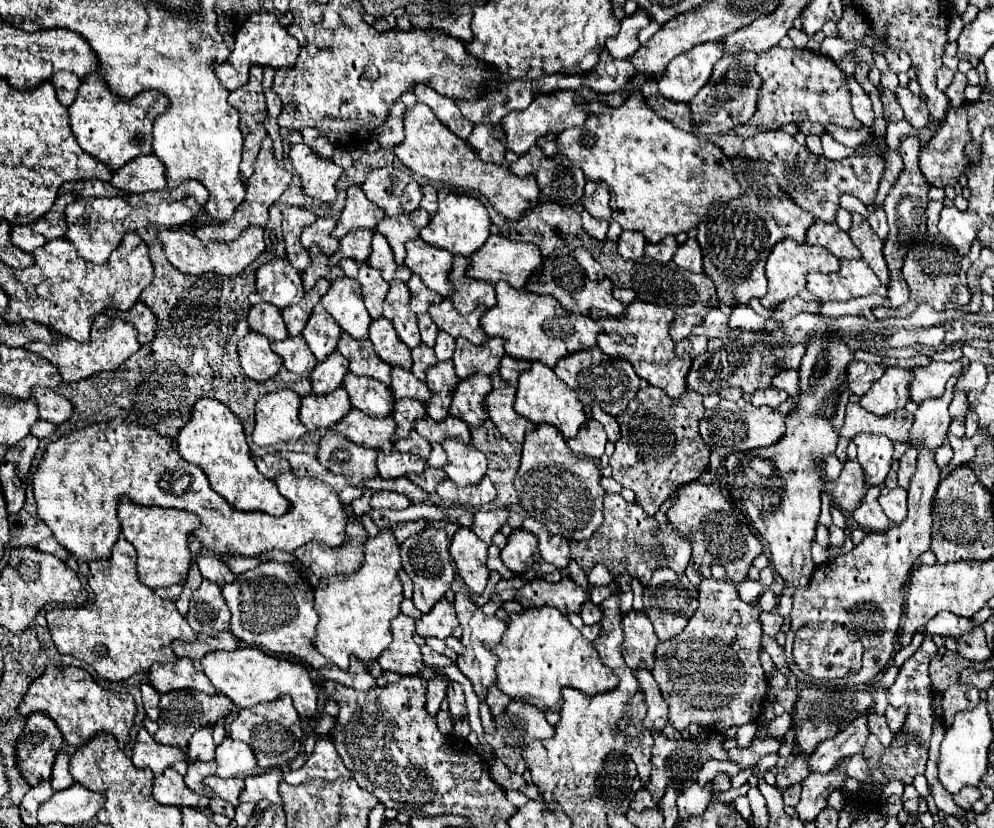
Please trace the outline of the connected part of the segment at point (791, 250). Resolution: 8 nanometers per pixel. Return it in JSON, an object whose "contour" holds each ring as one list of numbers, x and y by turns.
{"contour":[[780,240,776,244,766,260,766,276,768,276,768,292,760,300,766,308,776,308,782,304,788,296,796,296,804,286,806,286,806,272,808,270,818,270,824,274,838,272,840,260,832,256,826,248,820,246,810,246,810,244,796,244,794,240]]}

